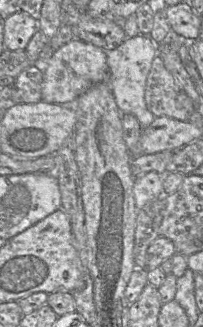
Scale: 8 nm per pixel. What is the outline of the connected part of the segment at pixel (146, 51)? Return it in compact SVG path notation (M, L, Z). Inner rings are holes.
M137 35L132 38L126 38L118 47L105 52L109 67L108 83L117 107L122 114L134 115L142 129L147 128L156 118L147 109L145 103L145 86L152 61L158 55L158 44L150 36Z

